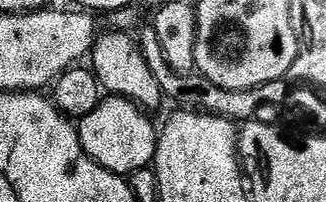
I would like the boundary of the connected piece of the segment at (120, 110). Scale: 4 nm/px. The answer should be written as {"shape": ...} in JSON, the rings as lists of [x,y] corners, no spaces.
{"shape":[[[107,96],[89,116],[78,119],[77,129],[83,150],[96,162],[120,176],[130,176],[148,169],[155,160],[157,126],[154,126],[140,107],[124,98]]]}

